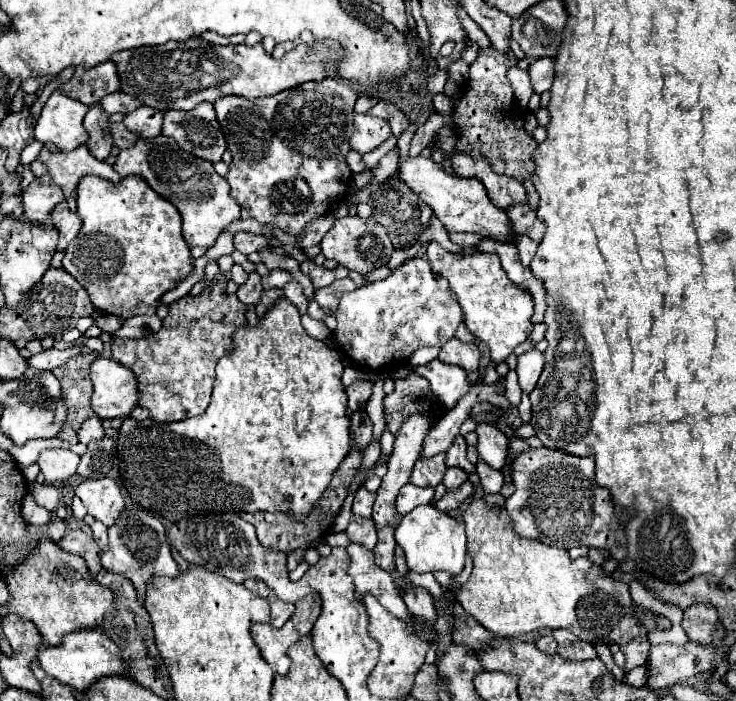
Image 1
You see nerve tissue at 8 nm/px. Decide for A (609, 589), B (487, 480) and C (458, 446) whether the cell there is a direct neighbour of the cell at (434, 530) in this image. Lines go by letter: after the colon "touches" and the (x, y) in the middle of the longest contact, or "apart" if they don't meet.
A: touches (466, 537)
B: apart
C: apart

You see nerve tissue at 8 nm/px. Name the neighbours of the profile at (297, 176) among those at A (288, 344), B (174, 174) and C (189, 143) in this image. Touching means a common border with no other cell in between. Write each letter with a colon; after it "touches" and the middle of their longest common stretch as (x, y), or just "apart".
A: apart
B: touches (233, 196)
C: touches (220, 126)

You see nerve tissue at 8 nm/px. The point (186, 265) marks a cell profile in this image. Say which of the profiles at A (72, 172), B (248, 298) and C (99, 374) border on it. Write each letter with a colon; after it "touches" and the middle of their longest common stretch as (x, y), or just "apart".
A: touches (96, 176)
B: apart
C: apart

